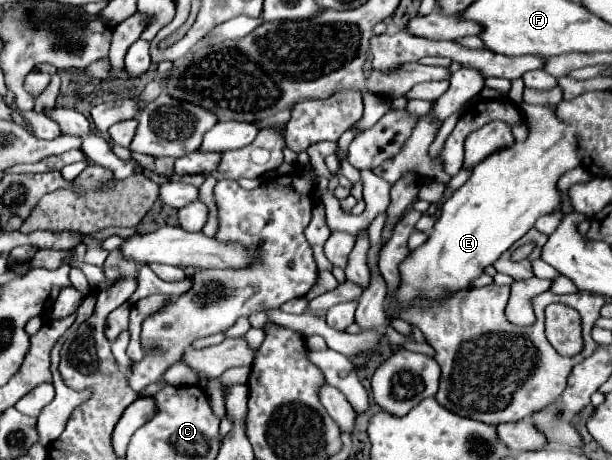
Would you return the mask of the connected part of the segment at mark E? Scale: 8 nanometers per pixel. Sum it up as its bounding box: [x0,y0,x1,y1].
[397,102,583,306]

